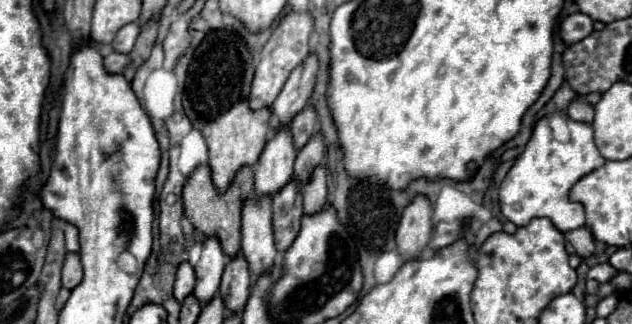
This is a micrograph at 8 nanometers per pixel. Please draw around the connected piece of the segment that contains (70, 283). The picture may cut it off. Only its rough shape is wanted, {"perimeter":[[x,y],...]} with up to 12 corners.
{"perimeter":[[68,254],[62,268],[62,286],[74,290],[82,282],[78,254]]}

